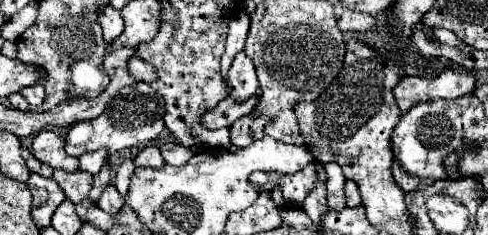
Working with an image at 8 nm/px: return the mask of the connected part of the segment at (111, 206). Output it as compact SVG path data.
M108 185L108 189L104 189L104 193L102 193L102 197L100 197L100 201L98 201L96 205L98 205L102 211L118 213L120 207L124 205L124 199L122 199L122 195L116 191L114 185Z

